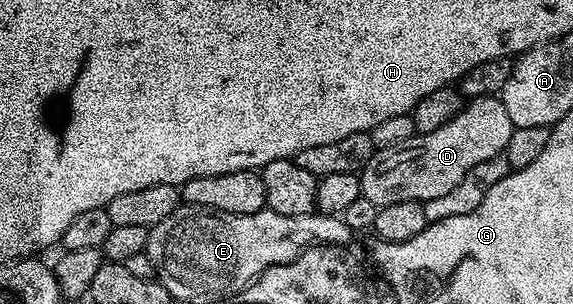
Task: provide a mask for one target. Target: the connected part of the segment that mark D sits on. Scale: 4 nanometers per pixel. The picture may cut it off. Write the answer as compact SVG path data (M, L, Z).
M500 96L475 97L466 100L461 109L443 127L435 131L417 133L395 147L374 152L367 167L361 170L361 196L371 199L378 207L408 201L426 202L460 183L463 175L478 163L504 154L514 131L511 115L503 107Z

